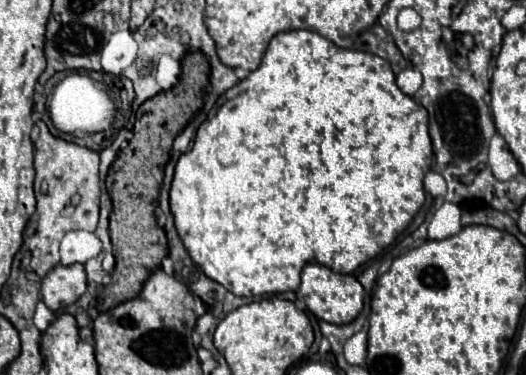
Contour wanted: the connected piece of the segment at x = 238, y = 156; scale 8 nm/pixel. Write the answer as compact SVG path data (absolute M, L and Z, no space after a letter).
M314 30L280 32L268 44L260 68L250 72L248 78L240 80L217 101L214 116L204 120L196 132L194 148L184 152L176 164L170 187L170 211L194 264L198 264L208 278L216 280L236 296L262 296L296 290L300 286L300 270L312 260L330 266L338 274L352 274L358 266L367 264L392 244L426 200L422 180L430 170L428 158L432 158L426 108L396 86L390 64L376 54L338 48Z

